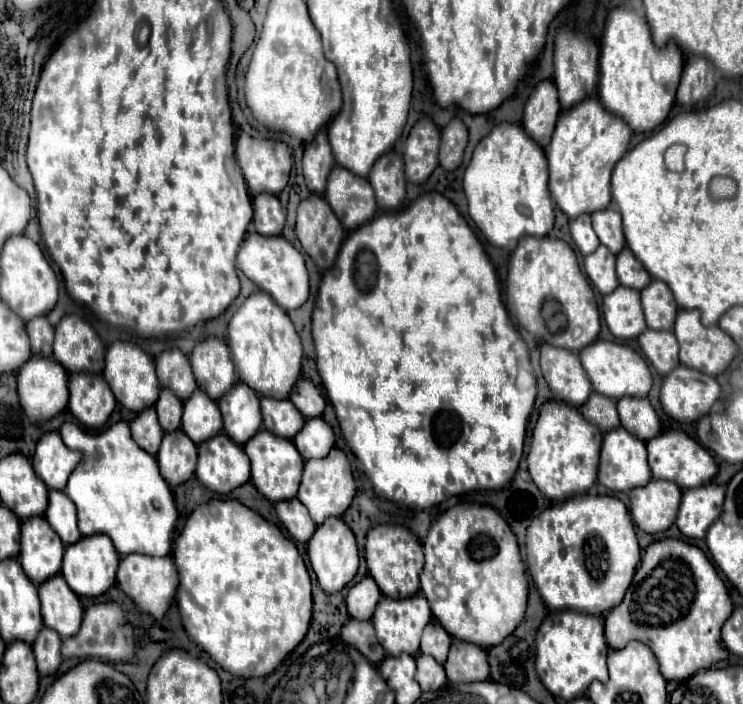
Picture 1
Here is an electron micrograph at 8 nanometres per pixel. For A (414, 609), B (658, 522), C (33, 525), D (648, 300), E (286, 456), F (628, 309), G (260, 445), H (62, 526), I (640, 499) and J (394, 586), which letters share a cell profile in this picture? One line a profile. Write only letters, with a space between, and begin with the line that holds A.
A
B I
C
D
E G
F
H
J

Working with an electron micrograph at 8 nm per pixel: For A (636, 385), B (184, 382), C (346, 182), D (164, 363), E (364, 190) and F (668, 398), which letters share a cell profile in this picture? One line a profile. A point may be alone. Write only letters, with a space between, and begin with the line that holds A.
A
B D
C E
F

